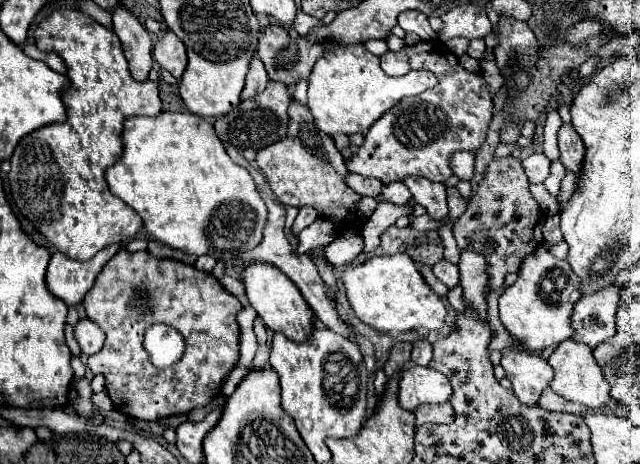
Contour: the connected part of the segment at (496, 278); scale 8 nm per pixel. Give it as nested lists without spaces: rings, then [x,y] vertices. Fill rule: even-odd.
[[[504,157],[492,159],[478,185],[478,191],[468,201],[468,209],[460,215],[452,227],[460,249],[476,249],[488,259],[490,287],[500,289],[504,285],[506,273],[516,273],[522,259],[536,251],[542,243],[542,227],[546,215],[532,199],[528,189],[526,173],[518,159]]]

